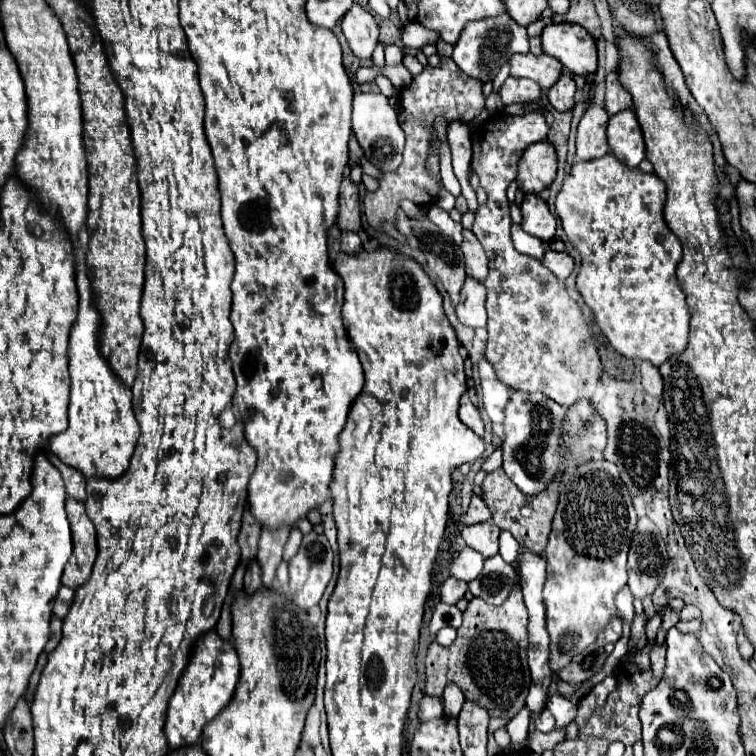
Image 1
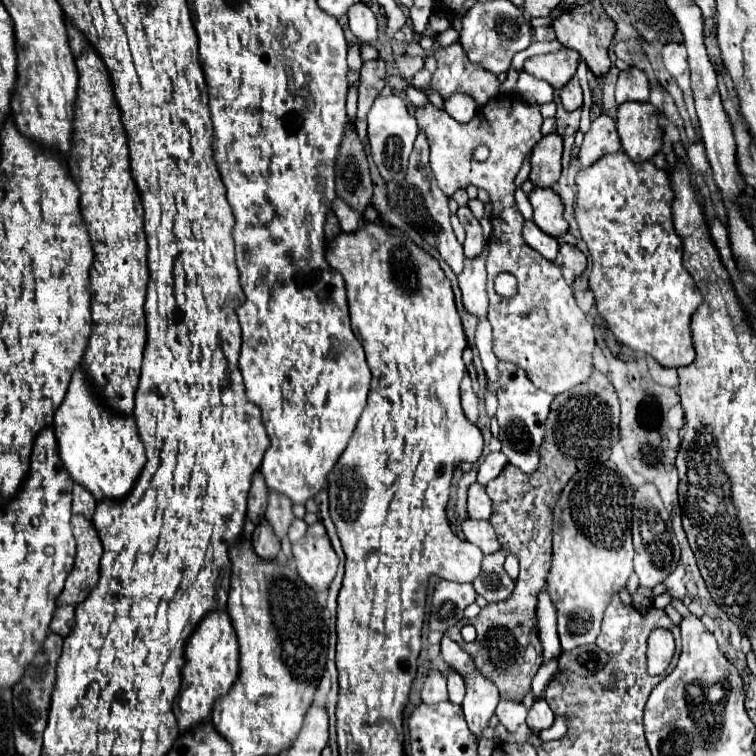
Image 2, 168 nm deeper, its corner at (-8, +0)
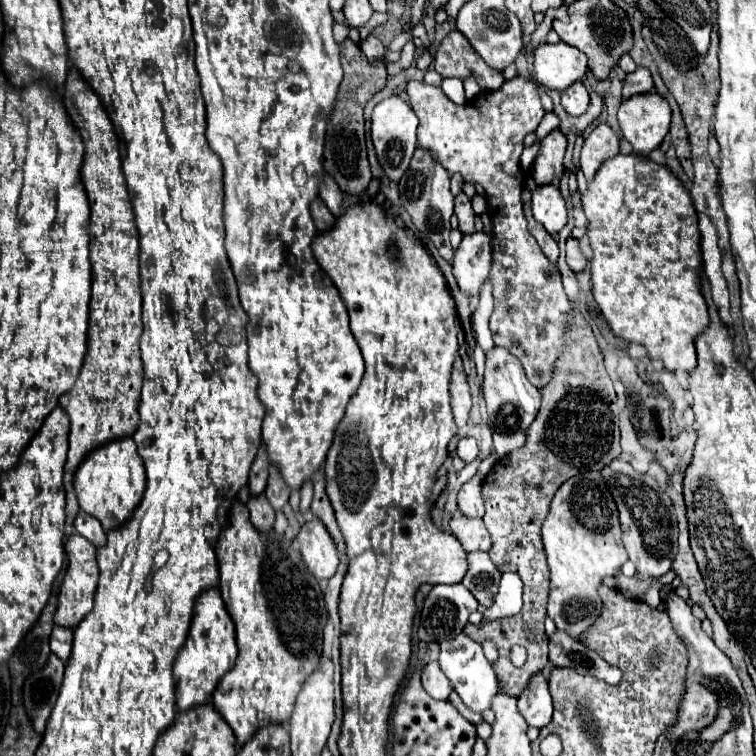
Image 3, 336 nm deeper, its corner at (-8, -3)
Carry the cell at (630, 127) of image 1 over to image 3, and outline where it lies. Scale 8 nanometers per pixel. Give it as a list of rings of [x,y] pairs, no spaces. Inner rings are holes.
[[[658,92],[636,94],[634,98],[622,100],[622,106],[618,110],[618,122],[620,122],[622,136],[634,146],[634,152],[648,156],[654,148],[660,146],[660,142],[668,134],[668,126],[670,126],[668,100],[662,94],[658,94]]]

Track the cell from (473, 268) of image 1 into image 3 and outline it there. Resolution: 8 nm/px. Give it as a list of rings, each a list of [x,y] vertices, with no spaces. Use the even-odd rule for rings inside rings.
[[[460,192],[456,198],[454,198],[454,212],[458,216],[458,222],[460,222],[460,230],[462,232],[474,232],[474,210],[472,210],[472,204],[470,204],[470,198]]]

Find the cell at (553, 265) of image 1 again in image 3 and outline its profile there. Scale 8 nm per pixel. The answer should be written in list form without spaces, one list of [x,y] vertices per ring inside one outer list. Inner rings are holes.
[[[576,238],[566,240],[566,262],[574,272],[582,272],[586,268],[586,256],[580,250],[580,242]]]

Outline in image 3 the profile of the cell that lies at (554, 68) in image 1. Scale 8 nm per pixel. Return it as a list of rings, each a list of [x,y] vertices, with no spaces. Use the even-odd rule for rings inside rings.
[[[566,42],[540,44],[534,50],[536,82],[550,90],[566,90],[586,72],[586,54]]]

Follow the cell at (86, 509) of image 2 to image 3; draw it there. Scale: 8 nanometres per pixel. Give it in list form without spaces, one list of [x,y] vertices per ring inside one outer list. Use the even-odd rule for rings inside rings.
[[[80,510],[74,522],[76,522],[76,526],[74,526],[76,532],[80,536],[84,536],[86,540],[90,540],[94,546],[104,546],[106,544],[106,534],[104,534],[100,522],[94,516]]]

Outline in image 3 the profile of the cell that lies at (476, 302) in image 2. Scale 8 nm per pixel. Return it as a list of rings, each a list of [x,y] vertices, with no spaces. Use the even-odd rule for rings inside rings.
[[[484,232],[462,234],[462,242],[454,254],[452,266],[454,276],[464,294],[478,298],[478,290],[482,282],[488,278],[492,264],[492,244],[490,236]]]

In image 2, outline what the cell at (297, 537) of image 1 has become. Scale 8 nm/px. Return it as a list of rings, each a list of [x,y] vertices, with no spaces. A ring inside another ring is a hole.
[[[296,519],[296,523],[292,523],[292,525],[290,525],[290,531],[288,531],[288,539],[290,539],[290,543],[300,541],[300,539],[304,537],[306,529],[308,529],[308,525],[306,525],[302,519]]]

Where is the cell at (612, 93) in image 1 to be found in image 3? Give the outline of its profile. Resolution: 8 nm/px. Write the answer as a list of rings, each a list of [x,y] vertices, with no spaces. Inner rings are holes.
[[[636,68],[632,74],[626,76],[624,80],[624,90],[622,90],[622,98],[630,98],[634,94],[644,94],[652,90],[652,76],[648,72],[648,68]]]

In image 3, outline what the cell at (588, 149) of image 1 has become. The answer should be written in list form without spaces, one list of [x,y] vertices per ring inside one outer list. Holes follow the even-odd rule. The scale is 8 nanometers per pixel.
[[[598,124],[584,140],[584,148],[580,156],[580,164],[586,180],[592,182],[596,170],[616,154],[618,154],[618,136],[612,132],[608,124]]]

